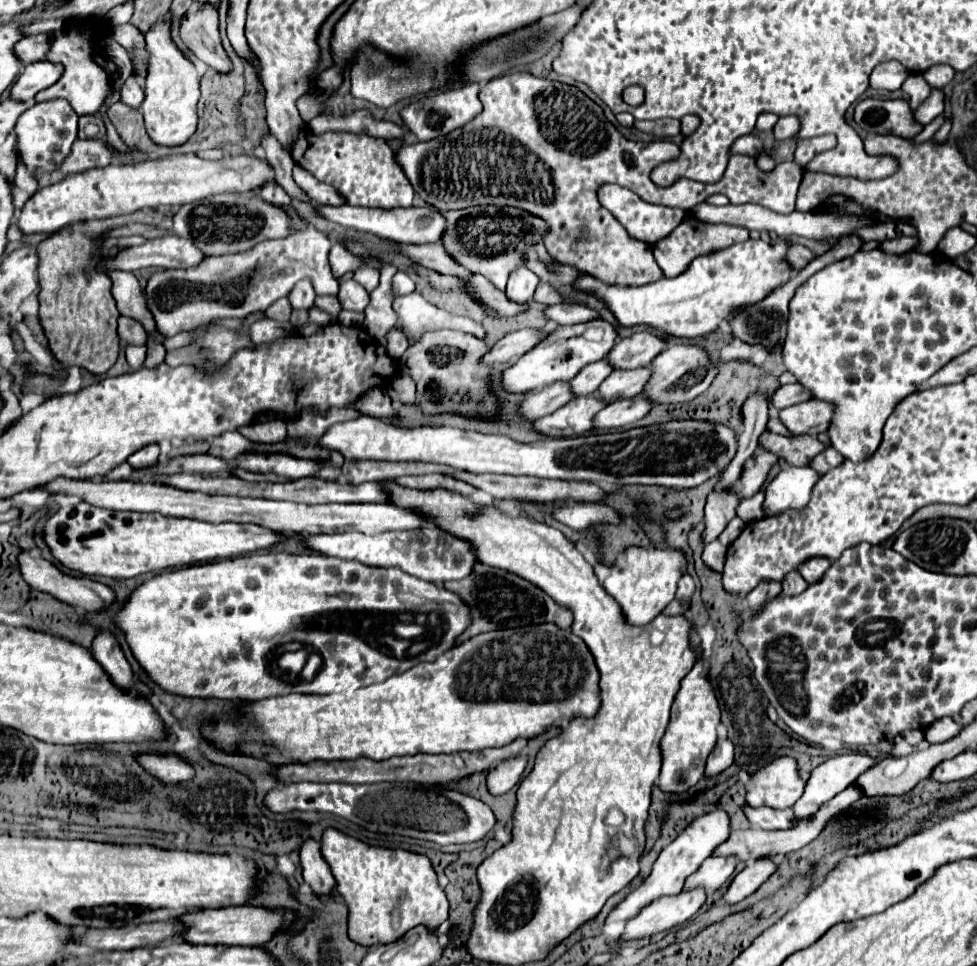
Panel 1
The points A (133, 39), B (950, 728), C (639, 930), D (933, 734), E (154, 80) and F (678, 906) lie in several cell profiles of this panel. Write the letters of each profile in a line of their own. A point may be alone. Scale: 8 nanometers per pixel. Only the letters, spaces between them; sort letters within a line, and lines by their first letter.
A
B D
C F
E

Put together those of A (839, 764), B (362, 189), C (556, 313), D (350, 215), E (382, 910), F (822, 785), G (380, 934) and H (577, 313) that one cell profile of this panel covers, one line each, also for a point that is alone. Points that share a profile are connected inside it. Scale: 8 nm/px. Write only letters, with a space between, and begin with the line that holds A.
A F
B
C H
D
E G

